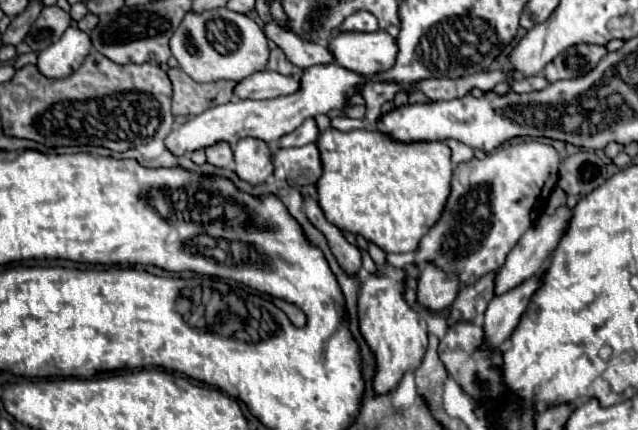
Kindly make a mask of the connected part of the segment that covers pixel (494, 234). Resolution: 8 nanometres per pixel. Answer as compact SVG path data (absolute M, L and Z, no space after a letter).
M525 141L525 143L513 143L503 149L493 151L485 159L471 159L467 163L461 163L453 171L453 183L451 183L451 197L445 205L443 217L437 221L437 225L421 239L419 249L415 251L415 263L431 261L445 271L455 271L463 285L473 285L477 279L481 279L491 269L497 271L501 263L505 263L505 257L509 251L517 245L521 235L531 227L531 207L543 209L543 205L549 199L549 193L557 185L557 167L561 159L555 147L539 141Z

